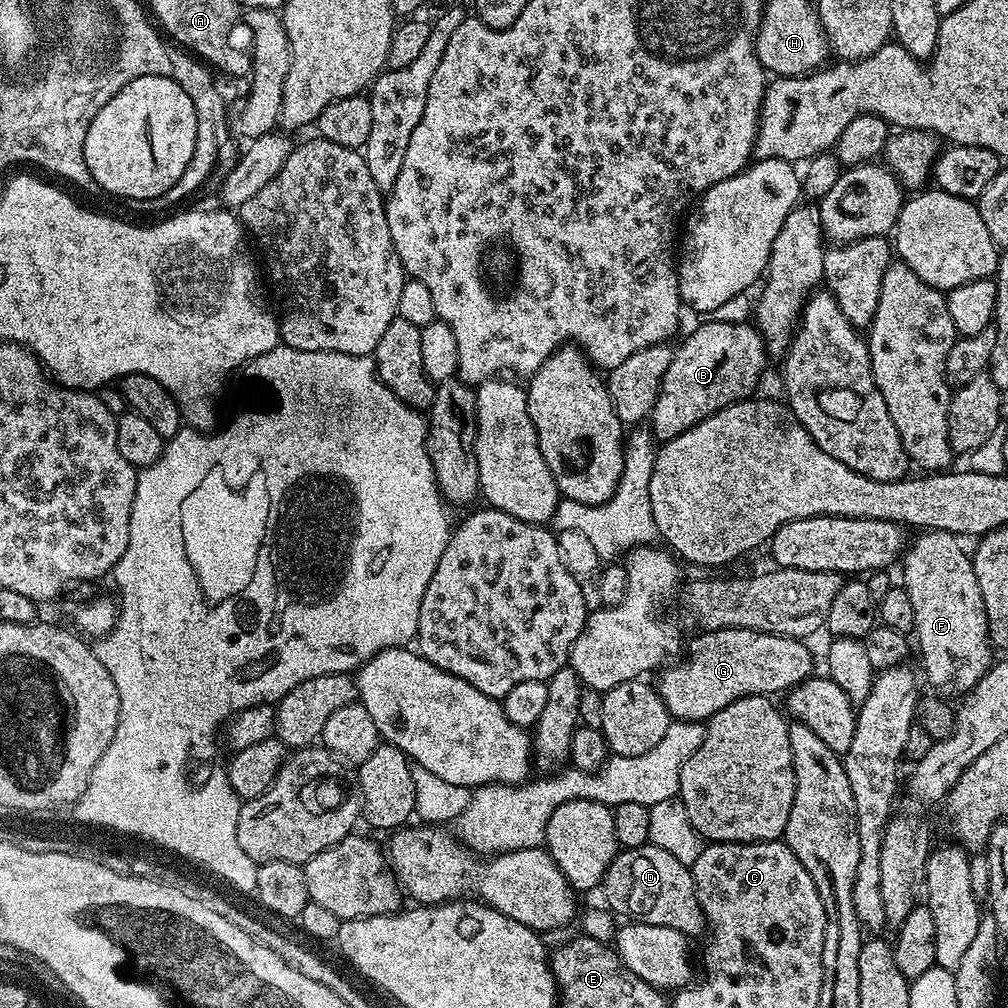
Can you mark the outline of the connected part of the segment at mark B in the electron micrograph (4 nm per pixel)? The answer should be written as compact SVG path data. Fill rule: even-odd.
M709 319L707 323L698 325L680 345L675 345L670 366L666 366L666 374L662 378L660 393L650 417L650 431L657 441L678 438L678 434L700 424L707 416L721 412L737 400L749 399L755 393L752 391L760 384L760 375L764 372L766 345L759 330L748 322L739 324Z

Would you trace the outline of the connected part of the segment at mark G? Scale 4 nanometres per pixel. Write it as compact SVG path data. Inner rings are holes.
M719 628L716 632L704 630L699 634L689 660L669 663L659 673L659 694L669 716L677 720L707 722L738 698L771 697L772 692L784 694L813 675L812 652L803 639L795 636L776 636L745 628Z

